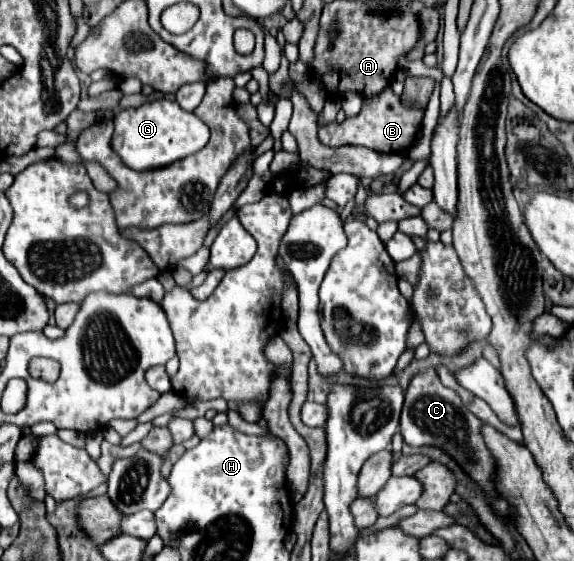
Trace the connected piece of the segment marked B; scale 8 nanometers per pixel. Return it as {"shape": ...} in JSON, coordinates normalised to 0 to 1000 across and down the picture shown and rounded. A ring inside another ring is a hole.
{"shape":[[[674,155],[660,173],[646,176],[643,187],[631,187],[625,205],[615,216],[598,216],[594,223],[577,219],[570,226],[559,226],[556,251],[570,262],[632,258],[664,273],[702,273],[720,258],[726,234],[733,226],[733,212],[737,212],[737,198],[706,191],[699,176],[681,162],[681,155]]]}

